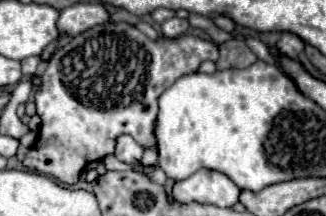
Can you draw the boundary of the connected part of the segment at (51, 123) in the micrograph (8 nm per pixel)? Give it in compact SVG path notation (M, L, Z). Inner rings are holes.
M103 23L73 37L71 43L55 51L41 77L35 93L37 115L41 117L39 139L25 155L23 165L73 185L89 163L113 153L115 141L123 133L131 135L141 147L155 149L153 131L159 95L179 77L195 73L203 61L217 61L217 57L219 47L213 41L195 35L151 41L127 23Z

